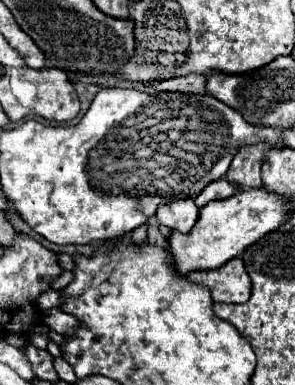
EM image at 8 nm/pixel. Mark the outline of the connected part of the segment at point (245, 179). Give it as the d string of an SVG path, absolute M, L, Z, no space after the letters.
M256 142L240 146L238 154L234 156L226 180L234 184L238 190L246 188L264 188L262 184L262 162L266 152L272 148L270 142Z

